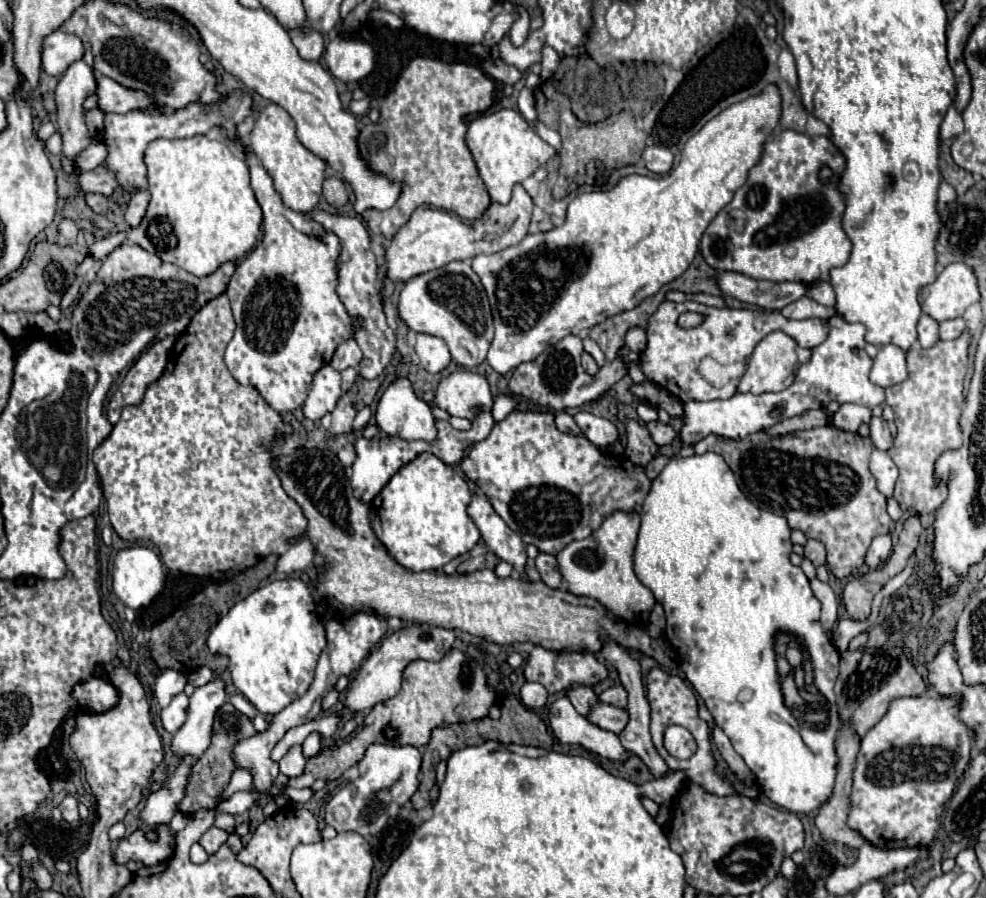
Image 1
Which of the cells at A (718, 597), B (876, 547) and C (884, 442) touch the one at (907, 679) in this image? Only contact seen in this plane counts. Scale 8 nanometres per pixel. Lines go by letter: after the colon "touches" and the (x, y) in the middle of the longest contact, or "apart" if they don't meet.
A: touches (834, 687)
B: apart
C: apart

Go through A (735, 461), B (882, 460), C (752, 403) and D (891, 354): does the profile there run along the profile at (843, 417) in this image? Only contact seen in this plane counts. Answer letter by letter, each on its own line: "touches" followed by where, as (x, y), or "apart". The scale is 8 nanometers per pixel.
A: touches (842, 429)
B: apart
C: touches (857, 403)
D: apart

